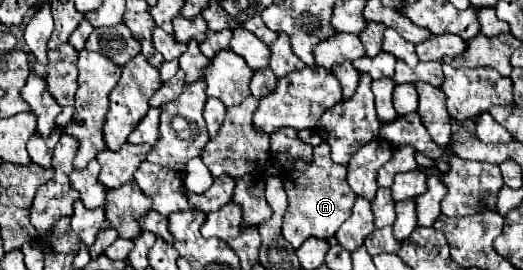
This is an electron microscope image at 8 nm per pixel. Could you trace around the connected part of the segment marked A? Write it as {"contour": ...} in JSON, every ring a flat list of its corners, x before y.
{"contour":[[325,143,313,147,313,161,303,163,297,161,293,171,283,171,291,175,283,175,283,185,289,197,289,207,283,217,283,237,297,249,301,247,303,241,309,237,319,237,319,239,329,239,337,233,337,229,347,221,351,215,353,203,355,203,355,193,345,181,347,167,335,165,329,155,329,147]]}

